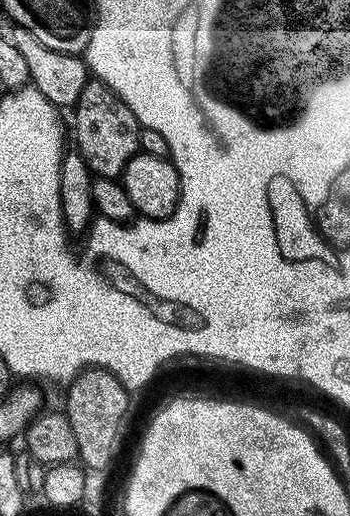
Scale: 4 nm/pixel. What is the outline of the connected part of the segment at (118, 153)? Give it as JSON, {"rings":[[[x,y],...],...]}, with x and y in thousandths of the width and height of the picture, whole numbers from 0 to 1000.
{"rings":[[[257,155],[237,171],[220,203],[206,207],[203,221],[209,221],[209,252],[203,244],[206,273],[209,267],[220,273],[214,289],[246,312],[263,335],[280,345],[343,347],[349,333],[363,326],[363,318],[403,289],[403,254],[409,246],[391,234],[386,217],[374,217],[374,209],[363,209],[357,196],[314,167],[294,163],[286,155]]]}

